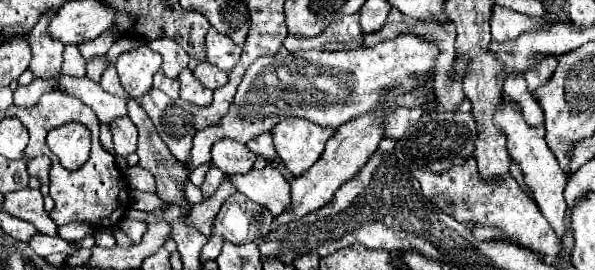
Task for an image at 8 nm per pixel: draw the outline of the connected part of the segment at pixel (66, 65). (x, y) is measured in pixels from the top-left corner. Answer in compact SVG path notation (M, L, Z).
M66 45L61 73L70 77L84 77L86 75L86 63L84 63L76 45Z

